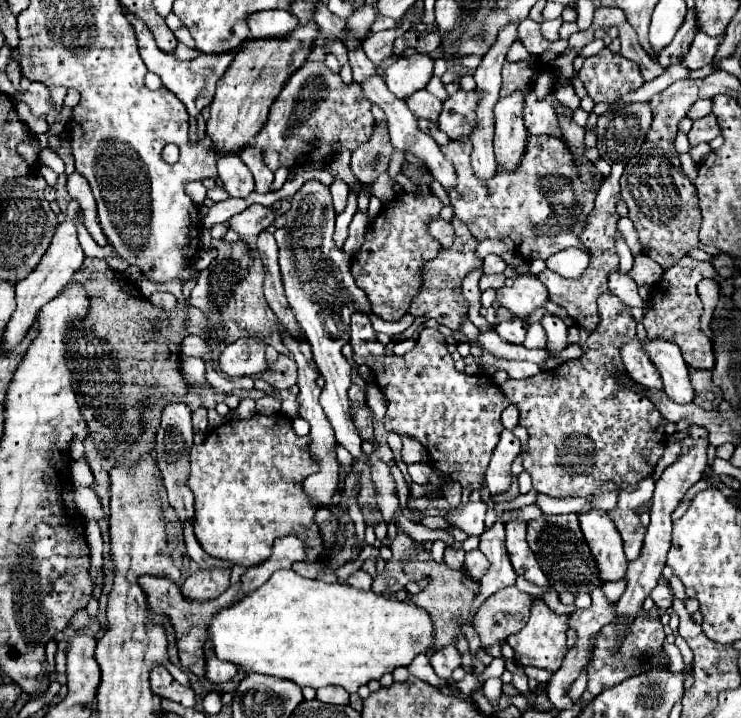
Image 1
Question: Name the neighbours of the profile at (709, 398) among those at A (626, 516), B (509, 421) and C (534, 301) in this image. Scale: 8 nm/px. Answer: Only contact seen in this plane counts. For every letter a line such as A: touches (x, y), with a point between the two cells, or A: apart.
A: apart
B: apart
C: apart

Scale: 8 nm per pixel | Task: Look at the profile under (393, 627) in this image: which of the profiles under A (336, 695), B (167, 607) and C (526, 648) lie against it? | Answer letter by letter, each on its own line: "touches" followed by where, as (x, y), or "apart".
A: touches (335, 685)
B: touches (214, 615)
C: apart

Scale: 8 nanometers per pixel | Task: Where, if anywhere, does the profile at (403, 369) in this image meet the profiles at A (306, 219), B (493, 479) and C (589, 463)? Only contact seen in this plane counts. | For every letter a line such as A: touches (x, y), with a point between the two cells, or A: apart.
A: touches (350, 321)
B: touches (490, 456)
C: touches (504, 394)

